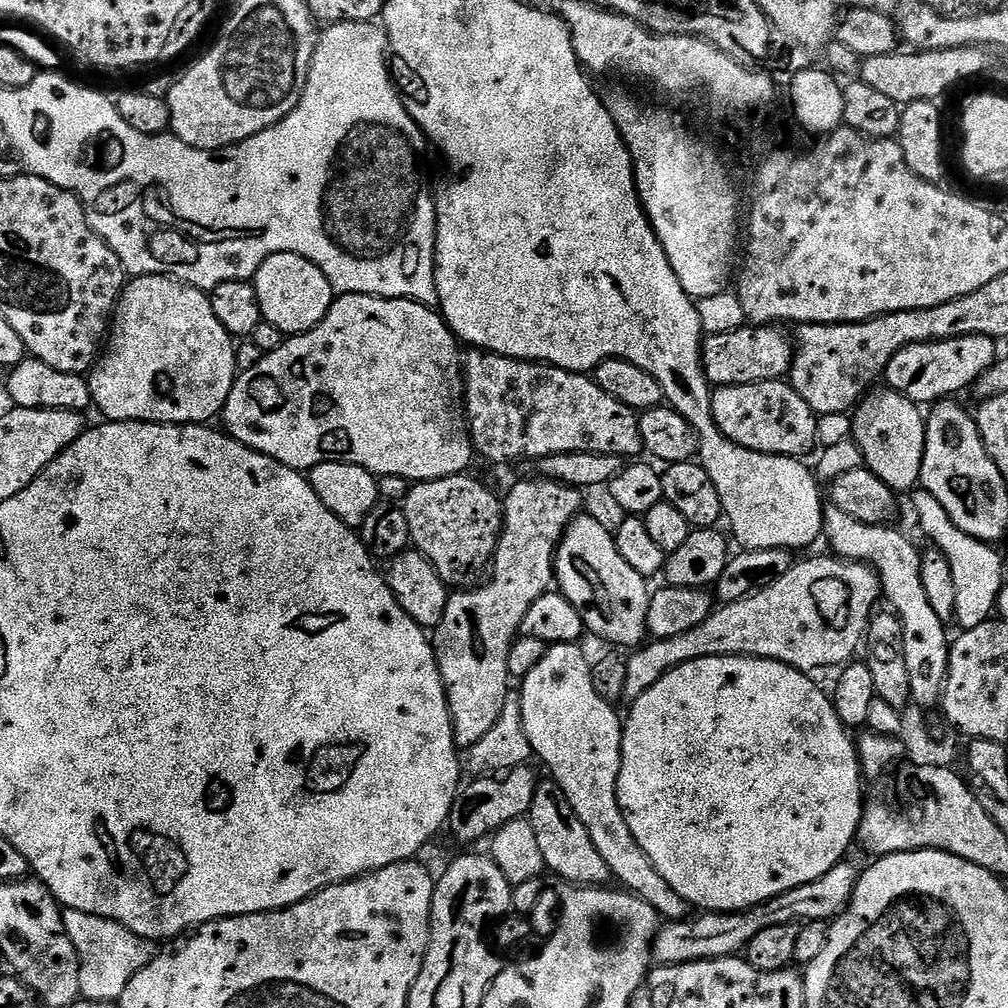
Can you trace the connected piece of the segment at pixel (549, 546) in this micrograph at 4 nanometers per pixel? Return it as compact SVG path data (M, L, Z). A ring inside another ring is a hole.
M531 479L518 481L509 490L508 497L503 497L504 519L500 541L496 544L496 555L490 561L492 577L481 588L453 591L446 602L446 614L442 614L442 622L438 622L430 636L440 677L448 689L452 729L457 749L460 750L467 750L482 742L490 726L498 722L498 714L502 714L502 706L506 706L506 694L510 691L508 655L520 632L522 618L526 618L526 610L530 610L530 606L534 606L534 602L538 602L538 598L542 598L553 587L556 551L560 549L560 542L571 528L572 521L581 515L583 509L580 508L584 504L580 497L583 496L581 489L559 484L557 480Z

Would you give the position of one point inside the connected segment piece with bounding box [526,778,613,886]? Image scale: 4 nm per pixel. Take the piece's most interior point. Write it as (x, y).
(568, 854)

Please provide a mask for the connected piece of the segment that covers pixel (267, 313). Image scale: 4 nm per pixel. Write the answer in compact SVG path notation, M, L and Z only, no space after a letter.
M283 252L274 254L262 262L254 277L258 306L264 315L263 323L278 326L285 337L299 336L318 325L326 318L334 299L334 293L326 274L306 258Z

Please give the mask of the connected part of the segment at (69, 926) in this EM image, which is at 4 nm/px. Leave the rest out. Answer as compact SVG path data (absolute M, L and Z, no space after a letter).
M64 908L62 915L66 934L70 934L70 942L74 942L74 950L78 954L78 986L81 997L94 1002L119 1001L130 978L134 978L134 974L138 974L155 958L157 945L134 934L134 930L126 930L126 926L110 918L98 918L94 914L73 908Z

